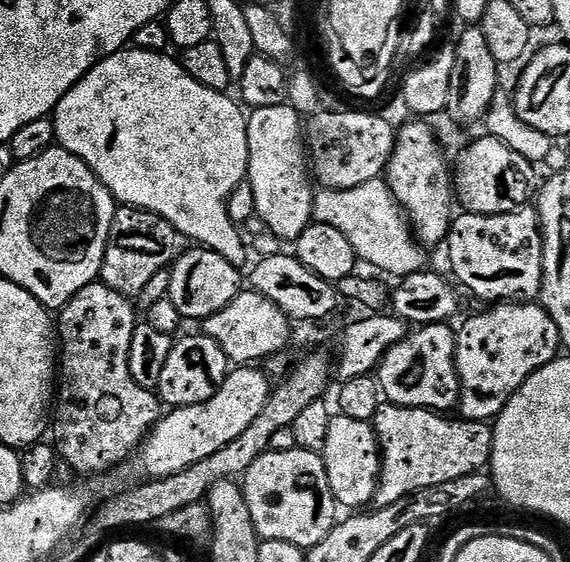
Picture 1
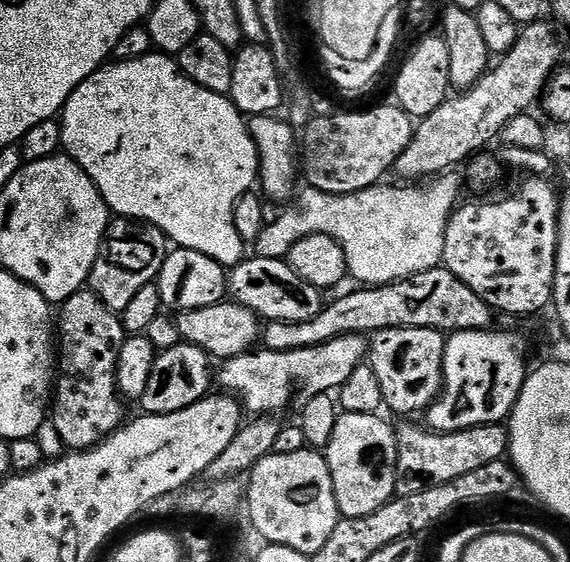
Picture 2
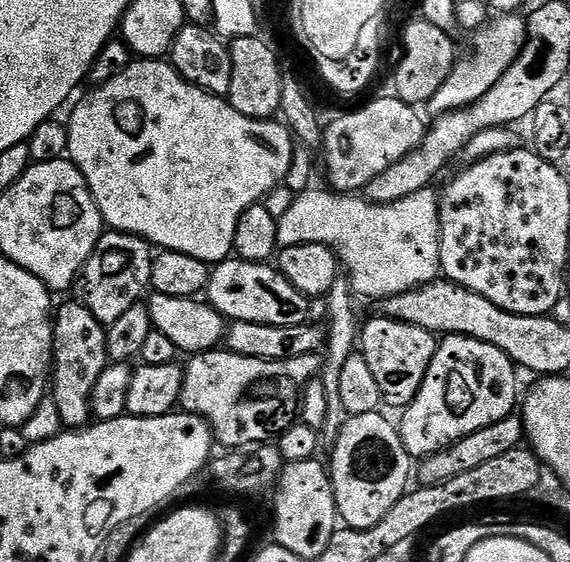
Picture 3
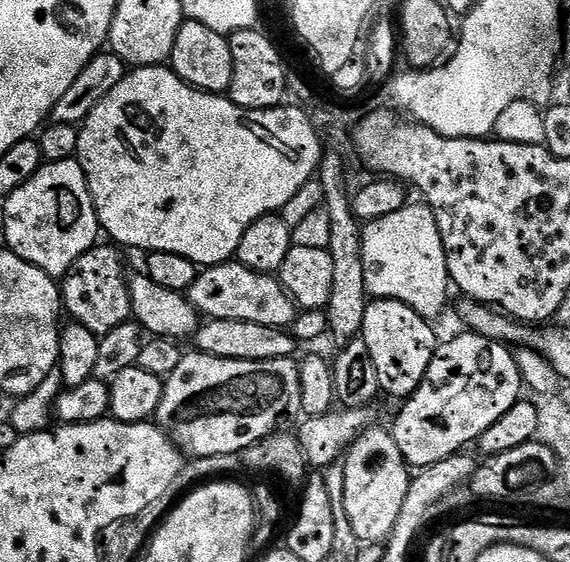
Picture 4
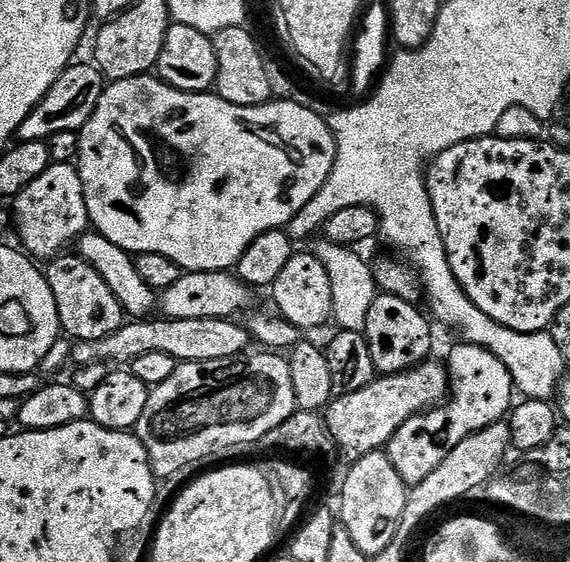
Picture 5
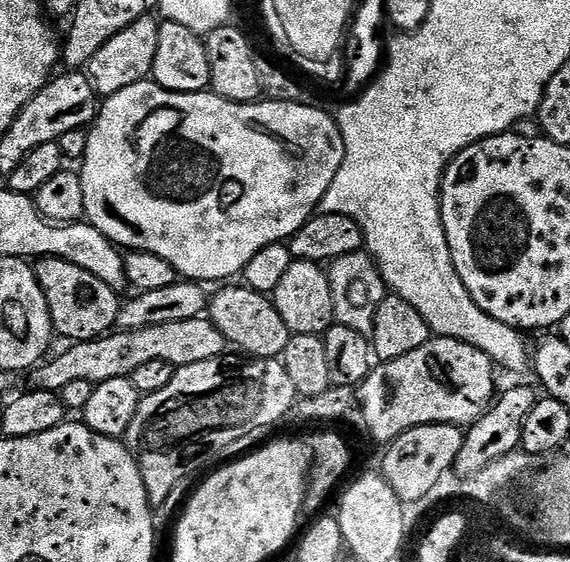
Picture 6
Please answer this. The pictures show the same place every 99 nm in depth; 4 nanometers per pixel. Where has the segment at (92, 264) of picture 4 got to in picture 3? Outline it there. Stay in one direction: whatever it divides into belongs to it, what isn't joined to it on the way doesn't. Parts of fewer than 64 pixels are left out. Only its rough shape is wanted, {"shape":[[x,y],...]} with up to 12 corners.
{"shape":[[105,231],[74,285],[107,326],[145,299],[153,245]]}

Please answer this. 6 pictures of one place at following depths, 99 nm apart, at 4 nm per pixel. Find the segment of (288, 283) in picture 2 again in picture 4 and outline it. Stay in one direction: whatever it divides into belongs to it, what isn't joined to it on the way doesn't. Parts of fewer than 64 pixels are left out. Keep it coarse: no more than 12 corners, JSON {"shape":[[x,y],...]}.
{"shape":[[205,267],[186,298],[208,320],[287,329],[298,309],[275,275]]}

